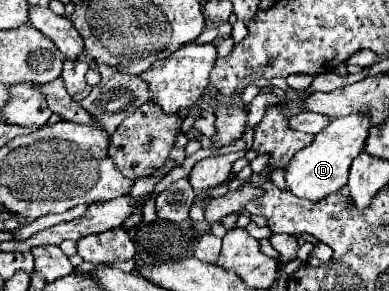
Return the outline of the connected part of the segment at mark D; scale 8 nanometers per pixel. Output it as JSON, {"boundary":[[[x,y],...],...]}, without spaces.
{"boundary":[[[349,114],[343,118],[335,118],[327,128],[323,128],[307,148],[299,150],[293,156],[291,164],[285,168],[285,182],[291,194],[317,202],[327,194],[341,190],[347,184],[351,162],[365,148],[365,140],[369,136],[371,126],[373,124],[367,114]]]}

